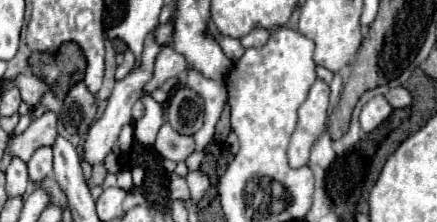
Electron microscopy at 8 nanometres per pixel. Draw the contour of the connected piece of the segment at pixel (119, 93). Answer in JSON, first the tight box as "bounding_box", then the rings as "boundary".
{"bounding_box":[84,35,162,165],"boundary":[[[152,35],[146,37],[146,43],[144,43],[144,53],[142,53],[142,59],[140,59],[140,67],[138,69],[132,69],[122,81],[116,83],[112,95],[110,95],[110,101],[108,101],[108,107],[106,107],[106,113],[102,113],[88,129],[88,135],[86,135],[86,143],[84,143],[84,161],[90,163],[90,165],[98,165],[104,161],[104,157],[108,153],[112,153],[114,149],[114,141],[118,139],[118,133],[124,125],[132,123],[132,105],[144,95],[142,87],[144,83],[152,77],[152,71],[154,71],[154,61],[156,61],[156,55],[160,53],[162,47],[158,47],[152,39]]]}

